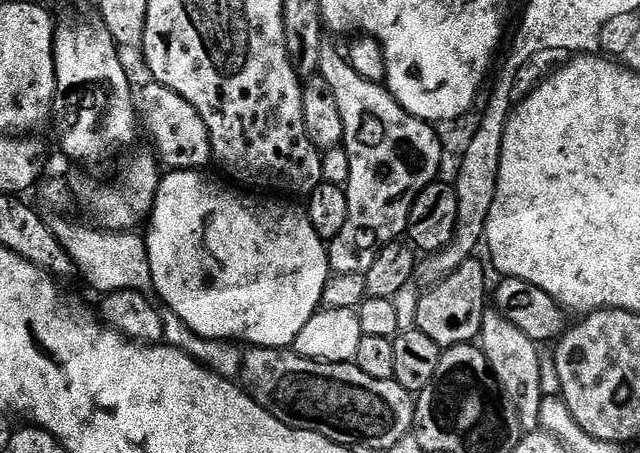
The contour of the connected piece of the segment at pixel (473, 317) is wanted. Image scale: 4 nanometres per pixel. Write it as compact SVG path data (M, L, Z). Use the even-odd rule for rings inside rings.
M479 257L467 258L449 274L437 278L420 294L416 302L415 329L426 332L441 348L467 346L480 336L480 325L486 313L484 307L484 266Z

